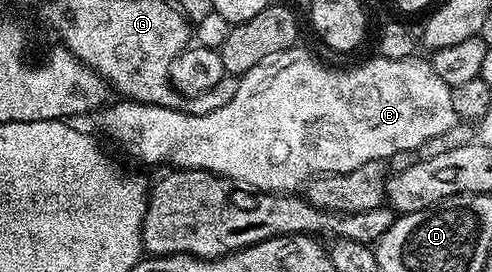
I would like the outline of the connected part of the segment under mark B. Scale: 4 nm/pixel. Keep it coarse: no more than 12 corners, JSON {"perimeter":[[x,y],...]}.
{"perimeter":[[301,48],[192,116],[117,100],[142,162],[293,194],[459,125],[430,60]]}

